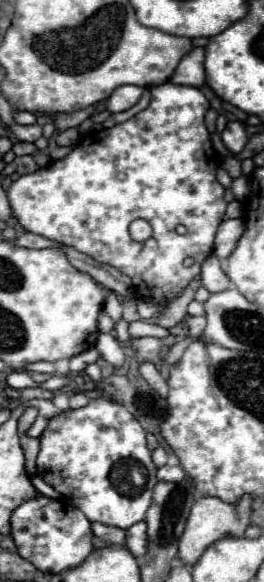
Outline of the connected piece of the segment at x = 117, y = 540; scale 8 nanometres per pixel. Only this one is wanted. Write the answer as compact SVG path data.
M98 522L92 524L92 532L108 544L124 544L124 538L126 538L126 532L122 528L114 528L114 526L98 524Z

